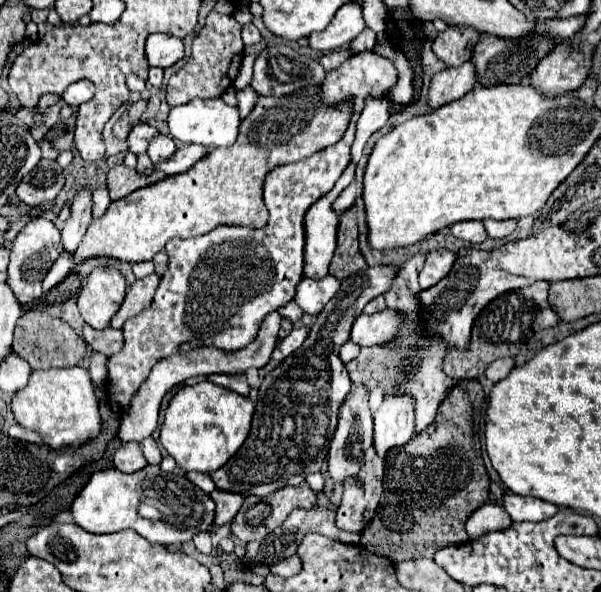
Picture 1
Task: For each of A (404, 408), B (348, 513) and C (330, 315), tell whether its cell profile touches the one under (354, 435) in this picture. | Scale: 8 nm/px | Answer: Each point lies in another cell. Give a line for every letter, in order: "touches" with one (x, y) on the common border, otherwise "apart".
A: touches (373, 430)
B: touches (349, 477)
C: touches (337, 421)

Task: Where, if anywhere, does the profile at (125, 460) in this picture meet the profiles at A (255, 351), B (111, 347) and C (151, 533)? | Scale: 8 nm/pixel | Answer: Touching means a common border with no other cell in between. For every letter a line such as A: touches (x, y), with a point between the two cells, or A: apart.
A: touches (130, 442)
B: apart
C: touches (129, 472)

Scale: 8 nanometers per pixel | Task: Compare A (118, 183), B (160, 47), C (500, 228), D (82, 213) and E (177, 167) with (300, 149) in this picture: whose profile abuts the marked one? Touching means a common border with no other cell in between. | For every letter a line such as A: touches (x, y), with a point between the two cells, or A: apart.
A: touches (140, 188)
B: apart
C: apart
D: touches (80, 240)
E: touches (190, 167)

